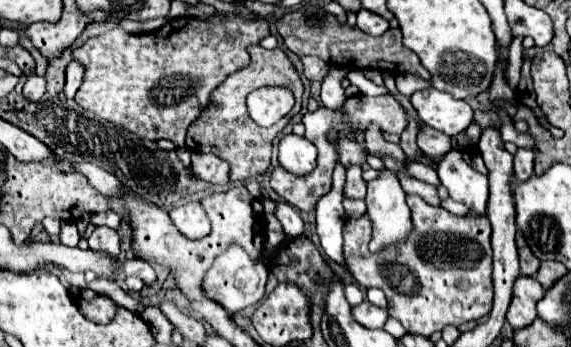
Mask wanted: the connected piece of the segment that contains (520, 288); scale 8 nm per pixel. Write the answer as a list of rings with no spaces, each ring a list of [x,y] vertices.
[[[519,276],[515,280],[513,300],[507,312],[507,320],[513,330],[525,328],[537,318],[537,300],[541,300],[541,296],[545,296],[545,290],[535,278]]]

